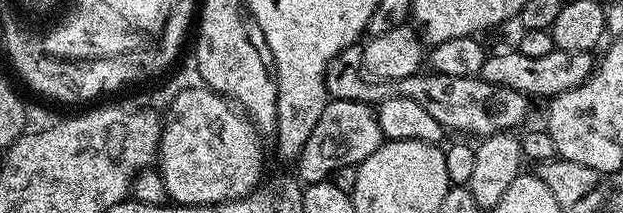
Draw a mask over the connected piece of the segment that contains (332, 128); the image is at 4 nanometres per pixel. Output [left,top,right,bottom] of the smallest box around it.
[296,100,383,185]

